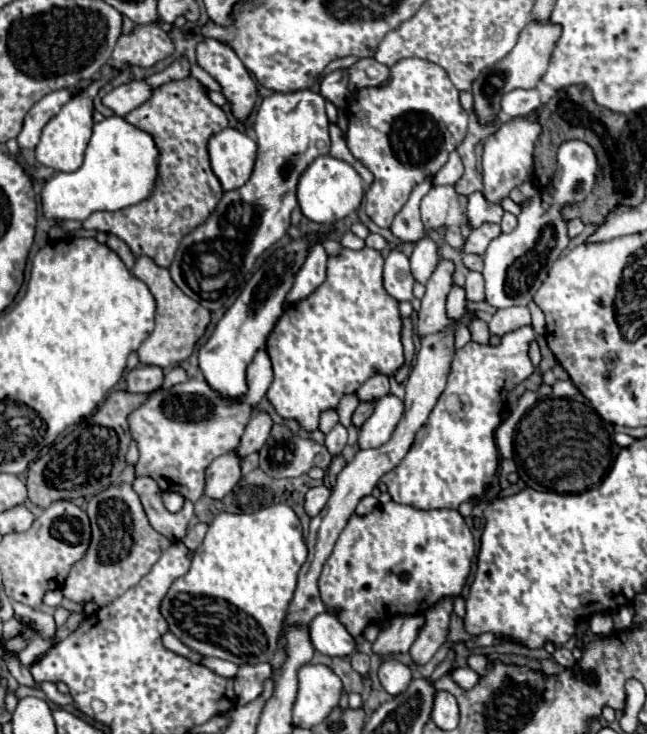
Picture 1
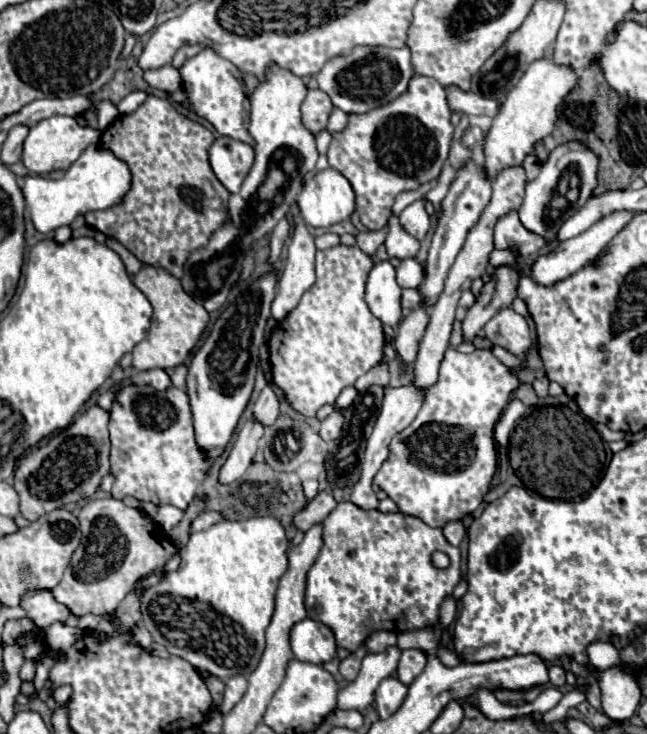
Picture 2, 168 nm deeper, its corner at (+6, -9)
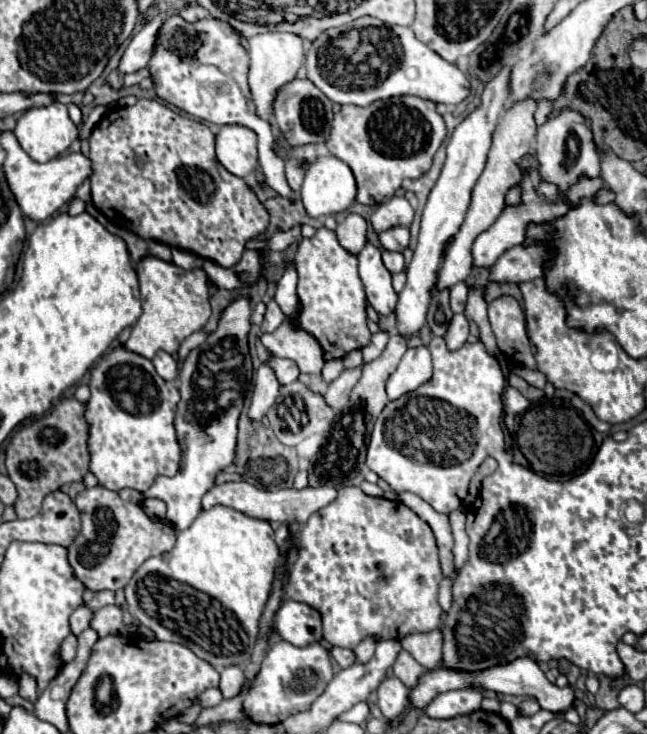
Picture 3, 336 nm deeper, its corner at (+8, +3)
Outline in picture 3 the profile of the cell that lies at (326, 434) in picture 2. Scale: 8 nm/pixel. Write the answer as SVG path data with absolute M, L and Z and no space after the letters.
M361 366L357 368L345 368L329 386L327 394L325 394L325 400L329 400L329 406L333 408L345 408L345 404L349 402L349 392L351 388L355 386L355 382L359 380L361 376Z

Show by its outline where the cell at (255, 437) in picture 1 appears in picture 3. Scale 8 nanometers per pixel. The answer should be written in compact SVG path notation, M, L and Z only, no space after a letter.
M269 354L269 360L273 364L273 370L275 370L275 376L277 376L279 384L289 384L289 382L293 382L301 374L297 364L295 364L295 360L277 358L275 354Z

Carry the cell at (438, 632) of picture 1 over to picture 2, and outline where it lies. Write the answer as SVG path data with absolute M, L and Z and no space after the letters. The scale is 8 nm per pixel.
M417 648L403 650L399 666L397 666L397 678L409 686L423 672L425 662L427 662L427 656L423 656L421 650L417 650Z

